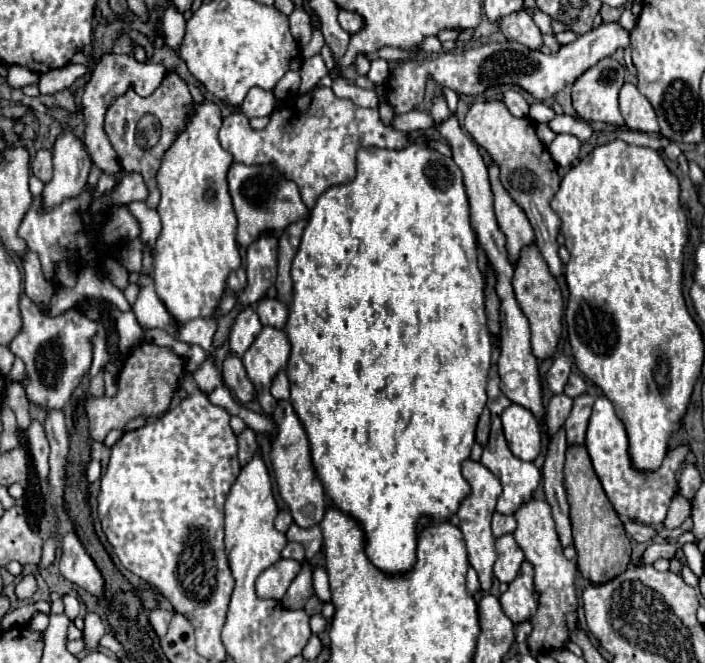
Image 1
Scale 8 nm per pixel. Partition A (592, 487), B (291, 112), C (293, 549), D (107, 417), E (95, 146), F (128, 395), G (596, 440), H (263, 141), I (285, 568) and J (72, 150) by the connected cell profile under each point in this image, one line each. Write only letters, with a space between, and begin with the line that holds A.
A
B H
C
D F
E
G
I
J

